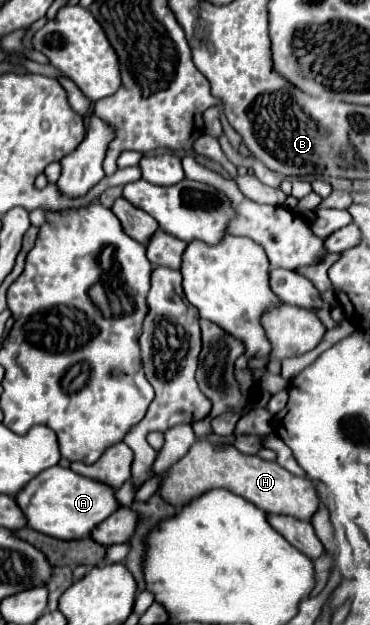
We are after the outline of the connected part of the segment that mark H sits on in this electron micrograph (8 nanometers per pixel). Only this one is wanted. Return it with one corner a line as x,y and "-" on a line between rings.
198,438
196,444
192,444
190,452
186,452
186,456
178,460
178,464
172,464
162,474
158,494
174,508
182,508
194,496
200,496
210,488
226,488
268,514
286,514
298,520
310,520
320,504
314,486
306,478
290,474
278,462
268,462
258,456
246,456
232,444
210,444
206,438

